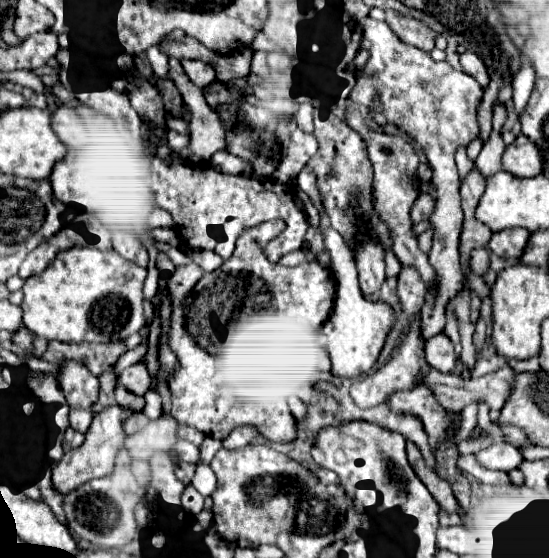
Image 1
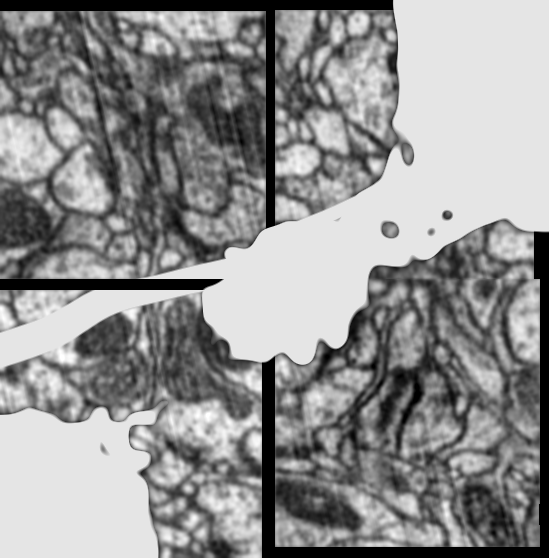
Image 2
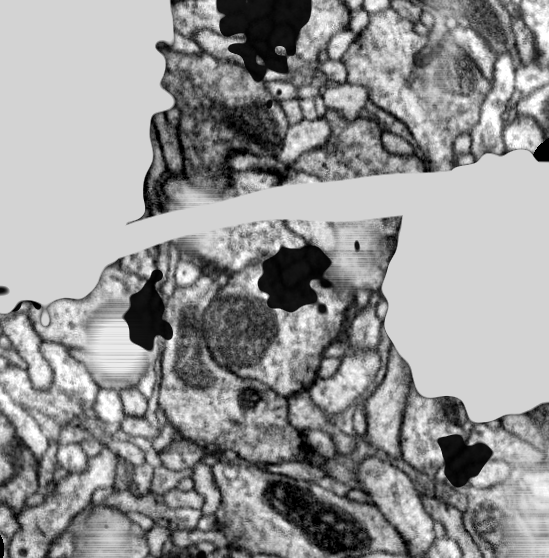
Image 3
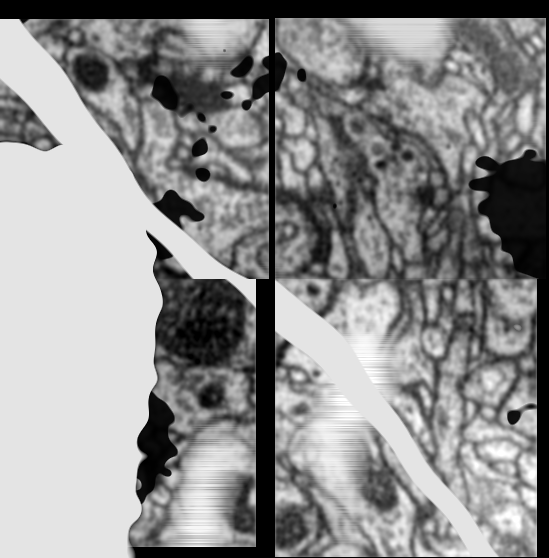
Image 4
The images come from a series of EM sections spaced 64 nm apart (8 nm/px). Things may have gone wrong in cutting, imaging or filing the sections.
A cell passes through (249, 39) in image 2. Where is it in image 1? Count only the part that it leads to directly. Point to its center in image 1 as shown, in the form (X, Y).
(259, 62)

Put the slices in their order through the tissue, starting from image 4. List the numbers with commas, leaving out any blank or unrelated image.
4, 1, 3, 2

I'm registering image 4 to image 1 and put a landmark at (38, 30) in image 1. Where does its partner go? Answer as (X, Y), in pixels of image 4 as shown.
(51, 31)

